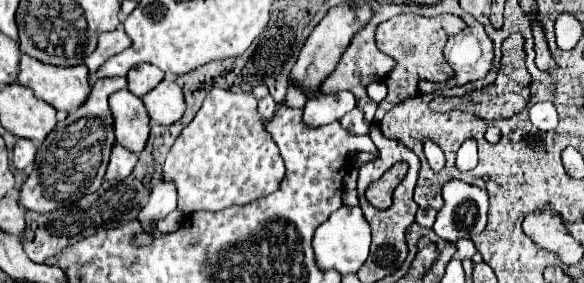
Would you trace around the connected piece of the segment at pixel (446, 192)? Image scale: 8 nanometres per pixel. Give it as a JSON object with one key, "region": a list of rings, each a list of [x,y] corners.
{"region":[[[450,179],[442,189],[444,205],[434,223],[438,237],[446,241],[470,239],[486,229],[488,191],[460,179]]]}

